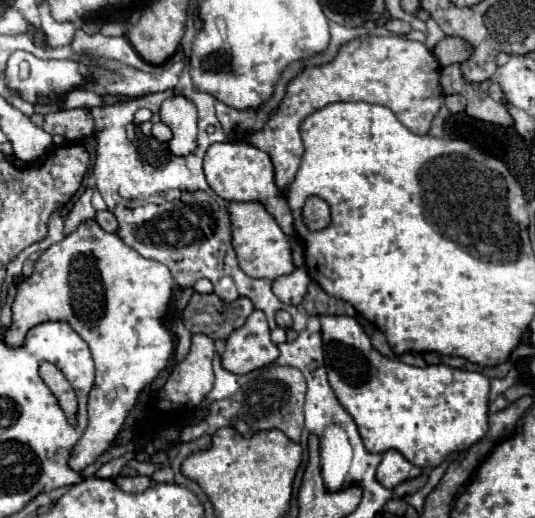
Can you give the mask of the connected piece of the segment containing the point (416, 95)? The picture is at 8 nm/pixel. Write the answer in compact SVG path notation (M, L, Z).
M358 37L346 45L340 47L340 53L336 55L336 59L328 65L322 67L306 67L304 73L300 73L296 79L290 81L286 97L282 99L280 107L276 109L276 113L270 115L268 125L262 131L250 133L246 137L242 137L240 141L246 141L262 151L266 151L274 163L274 171L276 171L276 185L280 187L280 191L284 193L286 185L294 179L298 167L300 167L300 159L304 153L302 147L302 139L300 139L300 123L304 121L306 115L310 115L312 111L328 105L328 103L336 103L336 101L366 101L366 103L376 103L376 105L384 105L388 109L392 109L392 113L412 131L418 135L424 135L430 131L430 123L434 119L434 115L438 113L438 109L444 105L444 95L440 89L440 73L438 73L440 65L434 57L434 53L418 41L410 41L408 37Z

